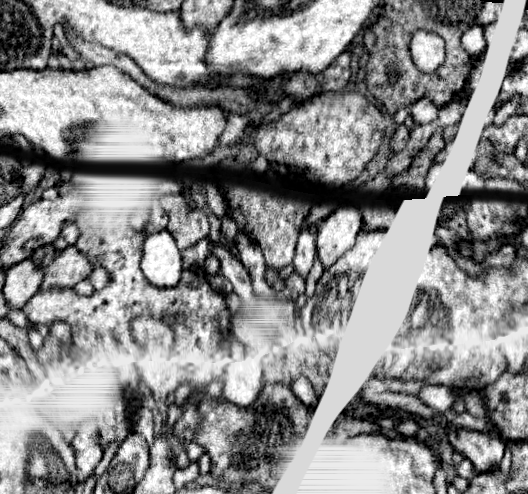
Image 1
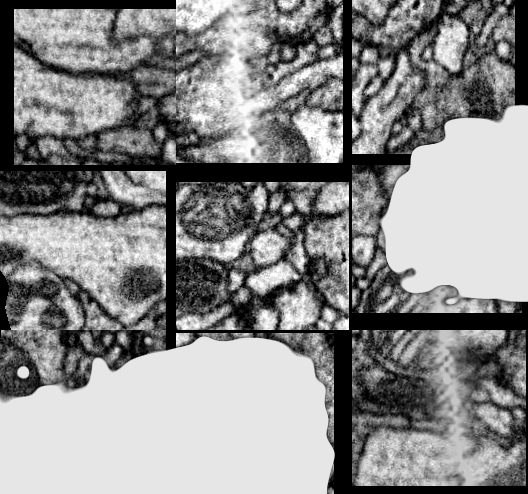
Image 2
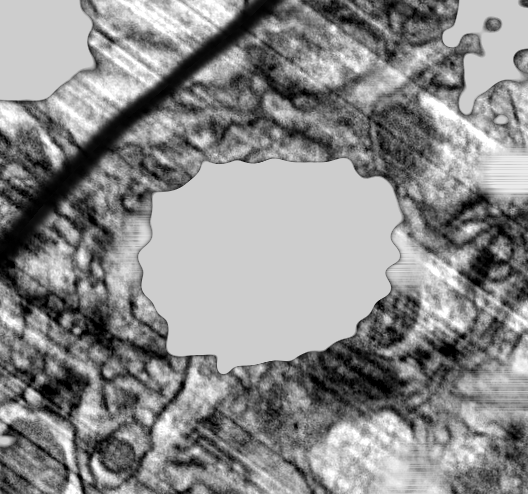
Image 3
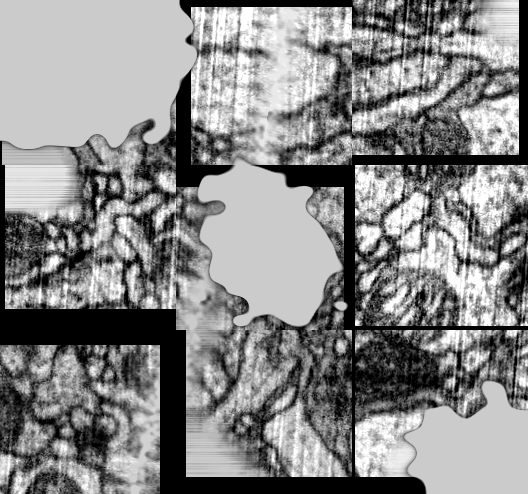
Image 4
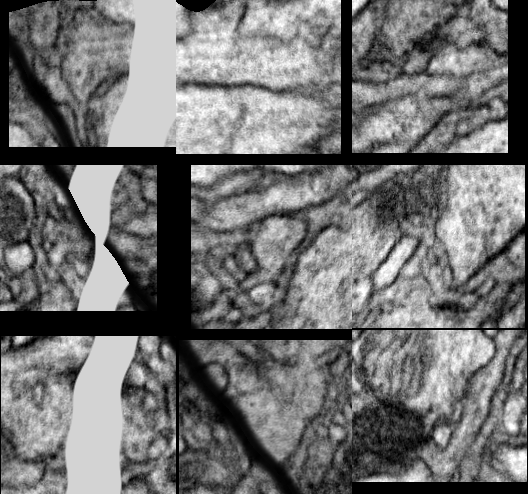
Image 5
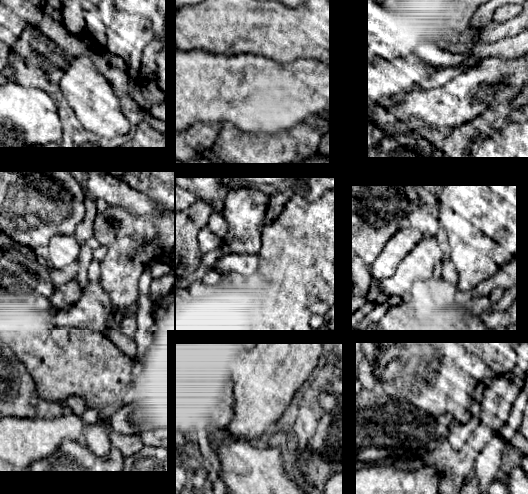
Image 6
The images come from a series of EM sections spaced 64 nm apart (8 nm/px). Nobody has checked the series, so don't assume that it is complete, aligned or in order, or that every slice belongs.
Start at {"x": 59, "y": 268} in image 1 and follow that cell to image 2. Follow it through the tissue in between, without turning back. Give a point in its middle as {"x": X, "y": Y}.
{"x": 298, "y": 311}

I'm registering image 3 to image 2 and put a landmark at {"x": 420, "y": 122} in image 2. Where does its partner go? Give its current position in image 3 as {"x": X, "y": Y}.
{"x": 216, "y": 435}

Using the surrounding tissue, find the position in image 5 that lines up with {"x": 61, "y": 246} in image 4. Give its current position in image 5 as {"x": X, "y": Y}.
{"x": 16, "y": 291}

